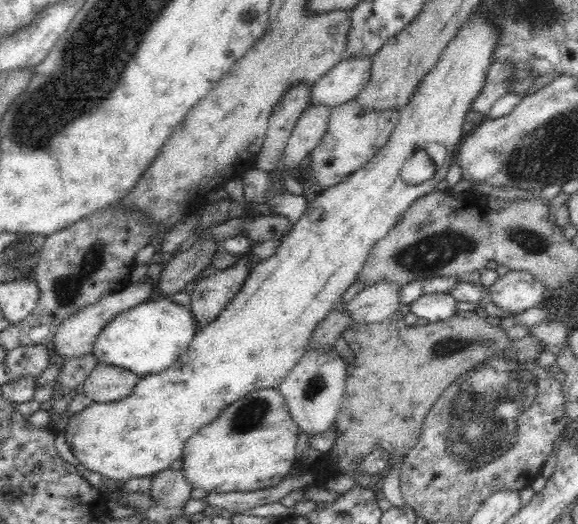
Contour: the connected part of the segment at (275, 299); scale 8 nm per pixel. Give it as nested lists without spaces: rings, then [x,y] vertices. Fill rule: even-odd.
[[[474,17],[468,24],[463,24],[457,35],[447,44],[447,47],[443,50],[441,57],[437,60],[435,67],[421,80],[420,86],[415,90],[413,97],[409,100],[409,103],[400,111],[401,115],[397,125],[394,127],[391,137],[387,140],[387,143],[371,158],[363,167],[353,171],[351,175],[348,175],[343,181],[328,187],[326,190],[314,191],[314,194],[308,198],[307,209],[305,209],[304,215],[301,215],[300,219],[295,223],[291,232],[287,234],[287,237],[283,239],[281,247],[277,249],[277,252],[269,259],[263,259],[259,265],[252,269],[252,273],[247,277],[241,290],[237,293],[234,299],[225,306],[224,310],[205,327],[199,328],[197,333],[193,336],[189,347],[181,355],[177,362],[163,371],[154,374],[145,374],[140,376],[133,391],[128,396],[117,401],[110,401],[105,403],[93,402],[89,407],[77,413],[70,413],[67,417],[67,423],[63,427],[65,443],[69,445],[73,455],[79,459],[79,463],[83,464],[89,471],[95,471],[101,475],[101,477],[107,477],[107,479],[113,479],[119,483],[126,482],[131,477],[145,477],[146,475],[153,476],[157,472],[163,471],[169,468],[169,465],[173,461],[177,461],[181,457],[181,451],[183,451],[183,445],[191,435],[195,435],[201,427],[211,423],[222,409],[225,409],[229,403],[237,401],[237,399],[263,388],[277,388],[278,385],[285,379],[285,376],[297,366],[297,363],[303,358],[306,353],[307,341],[311,337],[313,330],[327,317],[330,311],[333,311],[339,305],[341,296],[347,291],[347,289],[356,281],[361,267],[367,260],[367,255],[371,247],[389,234],[392,228],[400,221],[400,216],[407,210],[407,207],[421,195],[431,193],[435,190],[435,183],[441,181],[445,175],[447,175],[447,169],[455,162],[455,151],[459,149],[459,143],[463,139],[463,121],[465,121],[465,113],[470,111],[469,105],[471,101],[475,99],[475,95],[481,91],[481,85],[483,85],[483,79],[485,79],[485,73],[489,69],[489,61],[491,61],[491,53],[497,45],[497,39],[499,39],[499,28],[491,24],[491,20],[482,17]],[[427,143],[439,143],[445,147],[447,151],[447,159],[443,161],[441,165],[441,171],[435,172],[431,179],[427,181],[421,181],[417,185],[407,183],[403,176],[400,174],[401,168],[405,163],[405,160],[414,154],[414,151],[421,149],[423,145]]]

